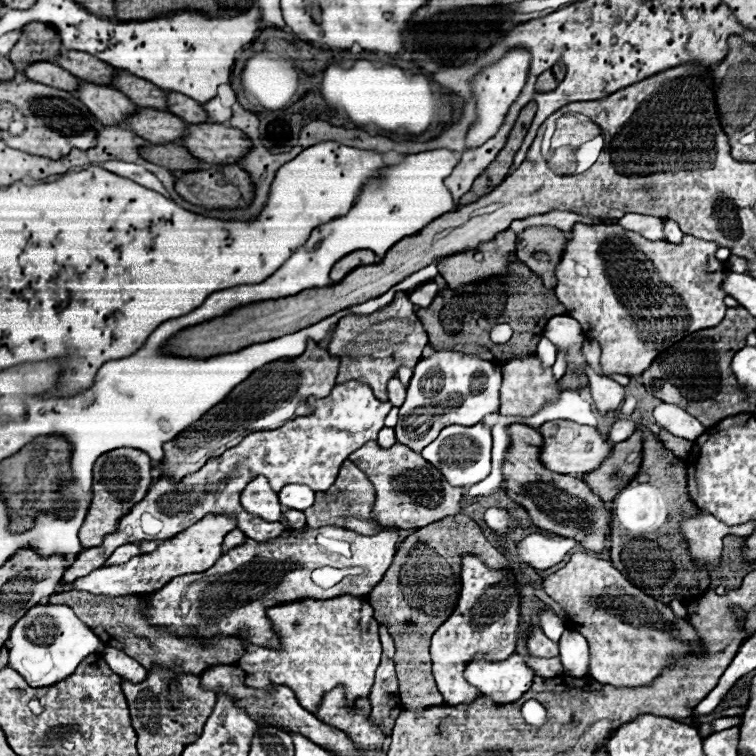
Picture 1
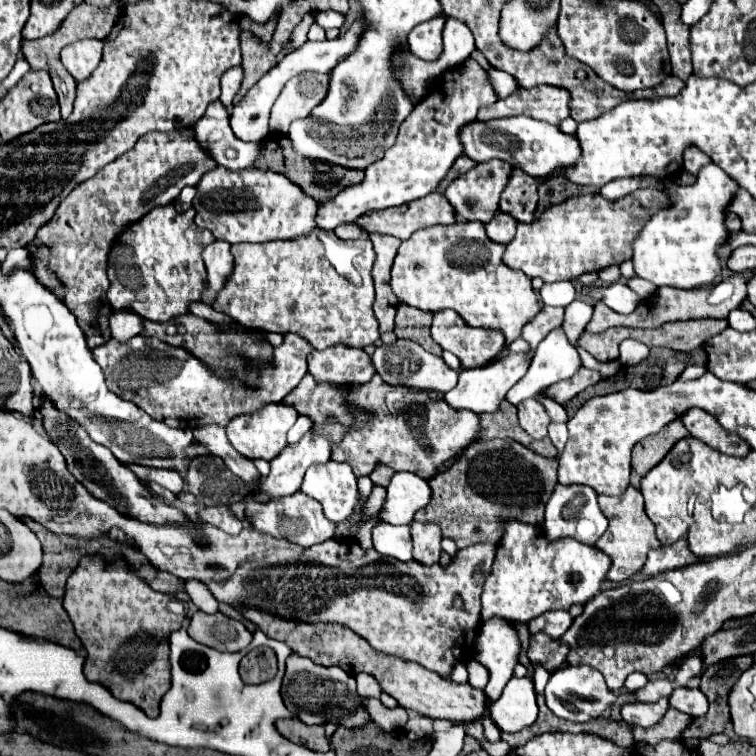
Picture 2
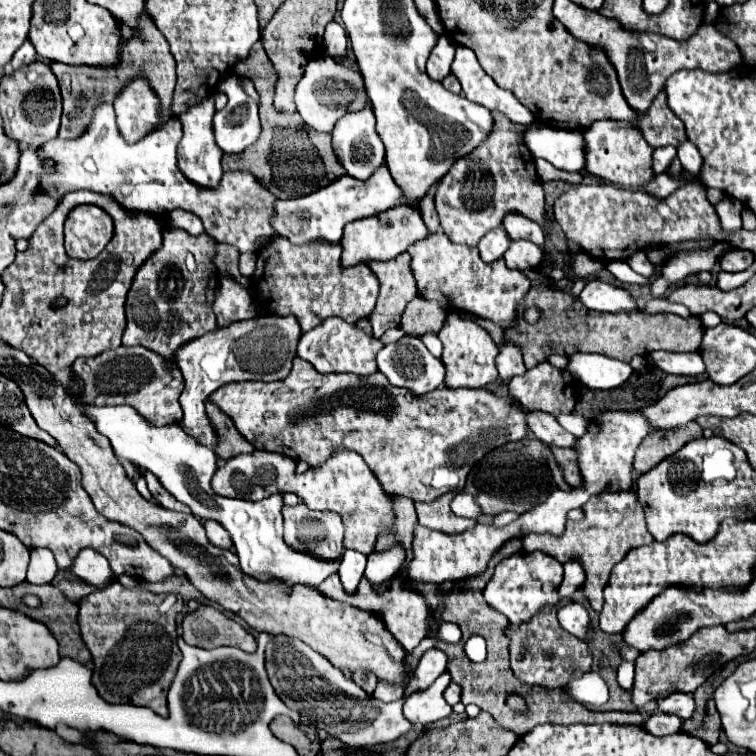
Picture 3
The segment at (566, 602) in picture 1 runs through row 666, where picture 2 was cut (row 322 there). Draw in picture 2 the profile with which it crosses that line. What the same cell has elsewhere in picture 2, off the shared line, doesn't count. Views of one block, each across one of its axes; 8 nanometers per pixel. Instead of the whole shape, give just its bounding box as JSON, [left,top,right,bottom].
[586,276,746,334]

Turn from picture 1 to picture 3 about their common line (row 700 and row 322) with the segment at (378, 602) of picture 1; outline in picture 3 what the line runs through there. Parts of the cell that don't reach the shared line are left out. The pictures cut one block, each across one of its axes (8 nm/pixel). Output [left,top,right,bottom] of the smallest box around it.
[402,296,448,336]

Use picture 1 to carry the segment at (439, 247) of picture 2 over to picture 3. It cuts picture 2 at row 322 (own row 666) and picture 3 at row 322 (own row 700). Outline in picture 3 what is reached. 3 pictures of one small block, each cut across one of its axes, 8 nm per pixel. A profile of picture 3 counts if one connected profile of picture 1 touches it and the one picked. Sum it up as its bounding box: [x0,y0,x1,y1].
[408,232,530,328]

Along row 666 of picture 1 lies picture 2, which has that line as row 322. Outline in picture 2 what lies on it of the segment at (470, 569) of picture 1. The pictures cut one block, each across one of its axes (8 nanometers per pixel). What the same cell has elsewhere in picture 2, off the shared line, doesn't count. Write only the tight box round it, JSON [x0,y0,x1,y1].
[432,312,504,368]

